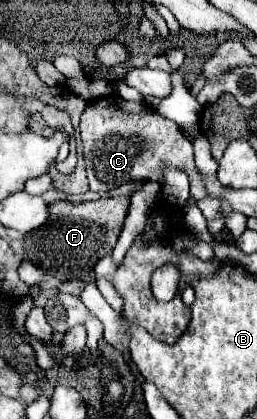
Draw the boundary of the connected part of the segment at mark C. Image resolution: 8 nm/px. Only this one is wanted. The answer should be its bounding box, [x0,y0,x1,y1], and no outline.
[81,95,207,199]

